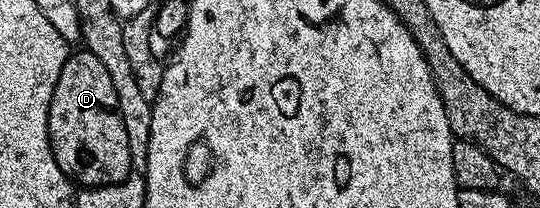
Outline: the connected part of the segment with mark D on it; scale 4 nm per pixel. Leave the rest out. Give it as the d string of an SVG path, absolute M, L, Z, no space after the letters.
M86 48L68 53L65 68L61 68L61 80L57 80L57 88L53 92L53 100L49 104L49 140L53 148L53 156L68 178L80 187L116 186L124 182L133 172L129 156L129 140L125 136L125 124L121 124L117 92L105 70L105 65Z

